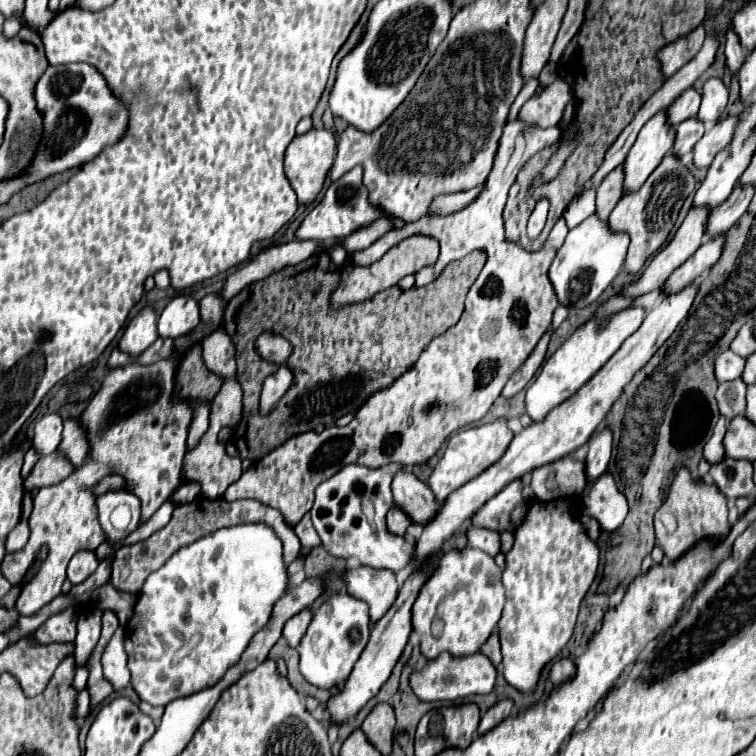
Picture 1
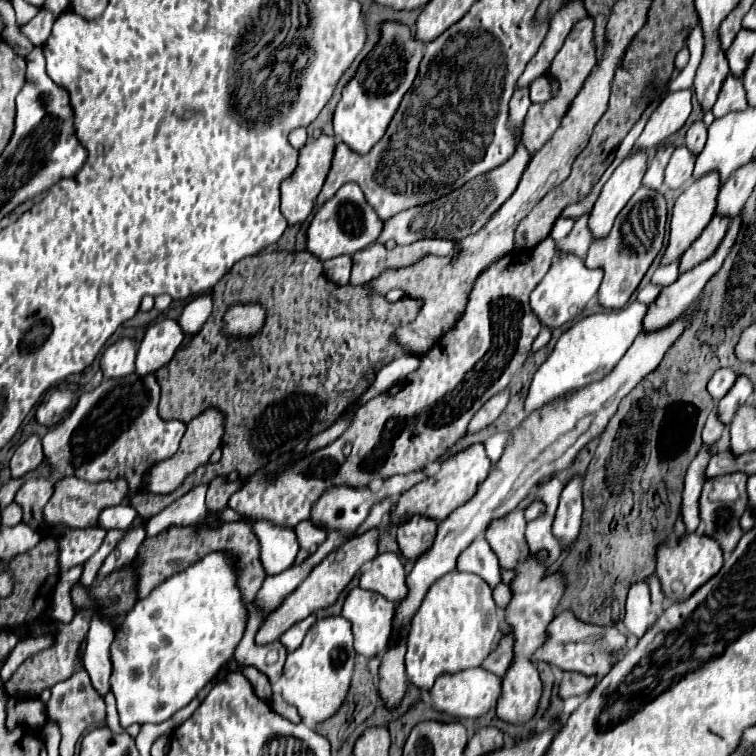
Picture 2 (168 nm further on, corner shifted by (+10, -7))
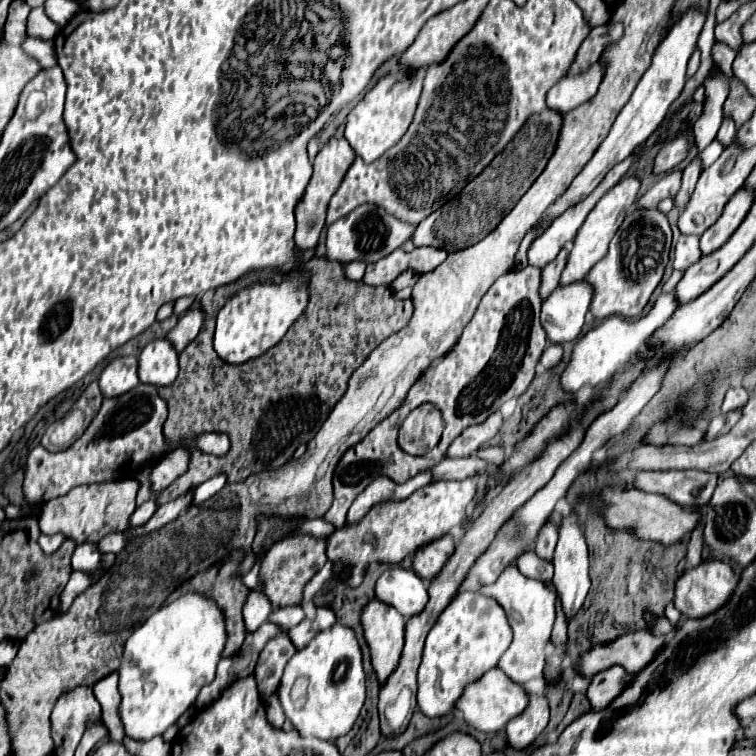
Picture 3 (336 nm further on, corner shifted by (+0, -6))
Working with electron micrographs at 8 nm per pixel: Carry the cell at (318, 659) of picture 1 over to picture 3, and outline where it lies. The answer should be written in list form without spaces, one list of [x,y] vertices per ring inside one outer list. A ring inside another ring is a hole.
[[[336,623],[330,629],[318,633],[314,641],[310,641],[304,649],[296,651],[294,657],[288,661],[280,683],[280,701],[286,717],[292,721],[294,729],[300,731],[302,737],[312,735],[318,739],[336,739],[340,735],[346,735],[352,729],[366,699],[364,683],[366,681],[362,671],[362,653],[360,653],[358,639],[350,627]]]

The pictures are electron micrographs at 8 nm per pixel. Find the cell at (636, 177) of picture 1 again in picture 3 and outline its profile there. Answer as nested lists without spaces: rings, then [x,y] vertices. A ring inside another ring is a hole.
[[[624,177],[618,185],[614,185],[598,203],[596,207],[590,211],[590,215],[586,217],[584,225],[580,227],[578,235],[574,237],[574,245],[566,263],[566,269],[562,273],[560,283],[572,283],[572,281],[580,281],[588,275],[588,271],[594,267],[594,263],[598,263],[606,253],[608,253],[608,245],[614,237],[614,233],[618,231],[618,227],[622,225],[626,213],[634,207],[636,199],[638,199],[638,191],[640,191],[640,179],[638,177]]]

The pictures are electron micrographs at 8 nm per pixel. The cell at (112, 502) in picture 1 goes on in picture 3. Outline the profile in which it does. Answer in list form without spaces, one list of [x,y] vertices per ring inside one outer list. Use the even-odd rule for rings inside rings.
[[[146,501],[144,505],[140,505],[134,513],[132,513],[132,517],[130,517],[130,525],[132,527],[136,527],[136,525],[144,525],[150,517],[152,517],[152,513],[158,509],[158,505],[154,503],[154,501]]]

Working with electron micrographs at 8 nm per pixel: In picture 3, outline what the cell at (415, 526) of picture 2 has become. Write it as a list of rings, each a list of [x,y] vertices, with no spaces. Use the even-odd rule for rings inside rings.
[[[448,533],[446,537],[440,537],[438,541],[430,543],[430,545],[424,545],[422,549],[418,549],[414,553],[414,571],[418,577],[422,579],[432,579],[440,569],[442,565],[448,561],[448,557],[454,553],[454,539],[452,535]]]

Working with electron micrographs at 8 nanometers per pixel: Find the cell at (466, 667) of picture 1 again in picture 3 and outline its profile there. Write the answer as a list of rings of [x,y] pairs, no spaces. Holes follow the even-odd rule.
[[[494,667],[494,669],[486,671],[478,681],[472,681],[466,687],[466,693],[462,693],[462,699],[456,701],[456,709],[464,715],[466,723],[470,723],[478,731],[496,733],[496,731],[504,729],[508,719],[522,713],[526,703],[528,703],[528,697],[526,697],[524,687],[510,681],[510,677],[506,677],[506,673],[502,673],[502,669]]]

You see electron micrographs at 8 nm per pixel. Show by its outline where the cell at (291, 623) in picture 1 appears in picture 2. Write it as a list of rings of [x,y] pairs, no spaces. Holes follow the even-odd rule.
[[[310,614],[306,620],[296,622],[292,628],[288,628],[288,630],[280,636],[280,642],[286,646],[288,652],[292,652],[292,650],[296,650],[296,648],[300,646],[300,642],[304,640],[308,628],[310,628],[314,622],[316,622],[316,614]]]

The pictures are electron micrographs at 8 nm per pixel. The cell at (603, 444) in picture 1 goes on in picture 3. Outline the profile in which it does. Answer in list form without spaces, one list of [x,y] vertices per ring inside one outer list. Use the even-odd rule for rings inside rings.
[[[572,511],[560,523],[560,537],[558,537],[558,545],[554,551],[554,585],[556,585],[558,595],[562,599],[562,607],[564,607],[566,617],[572,617],[582,607],[582,603],[586,599],[586,593],[590,589],[588,569],[590,569],[590,557],[588,557],[588,545],[586,545],[584,529],[578,525],[578,517]]]

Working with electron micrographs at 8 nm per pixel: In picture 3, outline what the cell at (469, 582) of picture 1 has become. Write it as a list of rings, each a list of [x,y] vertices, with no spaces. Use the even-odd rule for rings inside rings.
[[[480,591],[458,593],[440,613],[424,643],[422,663],[417,672],[416,699],[420,711],[426,717],[440,717],[448,713],[468,683],[498,665],[498,659],[508,649],[510,641],[512,629],[502,605]]]

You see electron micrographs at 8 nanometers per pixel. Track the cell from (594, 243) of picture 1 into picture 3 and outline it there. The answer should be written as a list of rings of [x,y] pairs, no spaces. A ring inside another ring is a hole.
[[[582,279],[570,285],[560,285],[542,303],[542,327],[552,343],[574,341],[584,325],[584,315],[590,309],[594,287]]]

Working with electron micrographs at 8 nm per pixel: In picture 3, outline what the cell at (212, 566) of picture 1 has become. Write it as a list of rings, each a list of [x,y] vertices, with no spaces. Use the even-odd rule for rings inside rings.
[[[184,593],[152,613],[126,639],[118,669],[118,689],[122,695],[120,719],[126,735],[146,741],[174,725],[194,705],[200,689],[214,679],[226,637],[226,617],[214,605],[214,597],[206,597],[206,593]]]

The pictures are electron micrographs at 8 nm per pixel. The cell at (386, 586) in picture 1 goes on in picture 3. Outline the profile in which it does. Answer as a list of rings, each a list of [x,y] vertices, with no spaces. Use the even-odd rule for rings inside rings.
[[[370,599],[360,611],[360,621],[362,621],[362,629],[364,629],[364,639],[370,647],[374,671],[378,673],[378,681],[384,683],[396,669],[402,647],[404,647],[404,617],[394,607],[380,603],[378,599]]]

